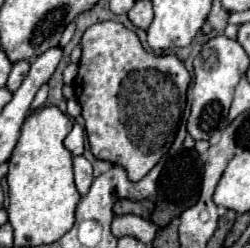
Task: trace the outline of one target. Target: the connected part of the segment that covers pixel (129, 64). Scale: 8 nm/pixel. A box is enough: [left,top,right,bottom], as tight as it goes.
[74,22,190,180]

